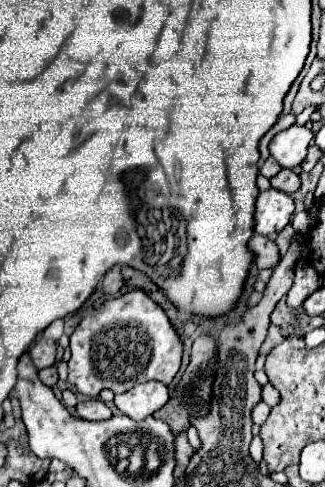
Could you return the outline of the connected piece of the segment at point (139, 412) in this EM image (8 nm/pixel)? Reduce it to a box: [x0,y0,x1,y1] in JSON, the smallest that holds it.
[114,382,168,420]

